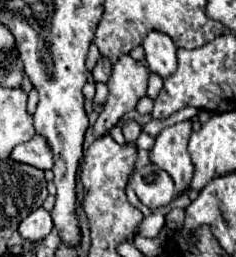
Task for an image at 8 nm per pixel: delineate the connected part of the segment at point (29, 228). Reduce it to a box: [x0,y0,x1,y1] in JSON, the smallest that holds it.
[19,207,51,241]

